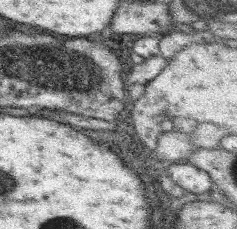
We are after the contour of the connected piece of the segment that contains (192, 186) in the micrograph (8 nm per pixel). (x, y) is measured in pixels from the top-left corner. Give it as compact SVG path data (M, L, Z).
M174 162L169 164L169 177L176 186L184 189L190 194L204 194L212 188L211 179L206 172L196 169L196 166L186 162Z

